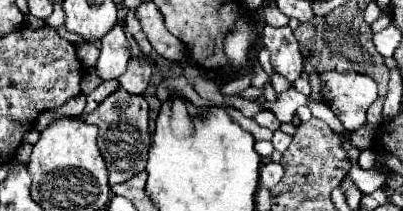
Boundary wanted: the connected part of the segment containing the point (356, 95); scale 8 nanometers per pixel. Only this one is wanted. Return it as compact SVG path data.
M321 72L319 78L323 98L345 130L361 128L369 104L379 96L375 80L359 72Z

